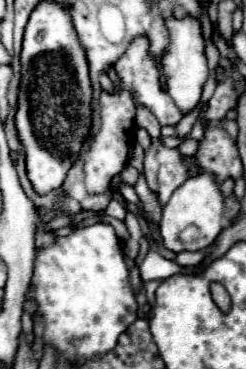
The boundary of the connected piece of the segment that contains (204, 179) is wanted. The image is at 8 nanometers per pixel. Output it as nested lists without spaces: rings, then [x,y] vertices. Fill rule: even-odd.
[[[197,174],[191,176],[183,186],[179,186],[171,200],[165,204],[163,214],[161,214],[161,222],[159,222],[159,232],[161,232],[161,240],[163,246],[175,254],[183,252],[183,250],[201,250],[207,248],[215,242],[215,238],[221,232],[221,212],[223,212],[223,196],[219,192],[219,184],[215,182],[215,178],[211,174]],[[187,226],[197,226],[199,228],[199,238],[193,242],[183,242],[179,238],[179,234],[187,228]]]

